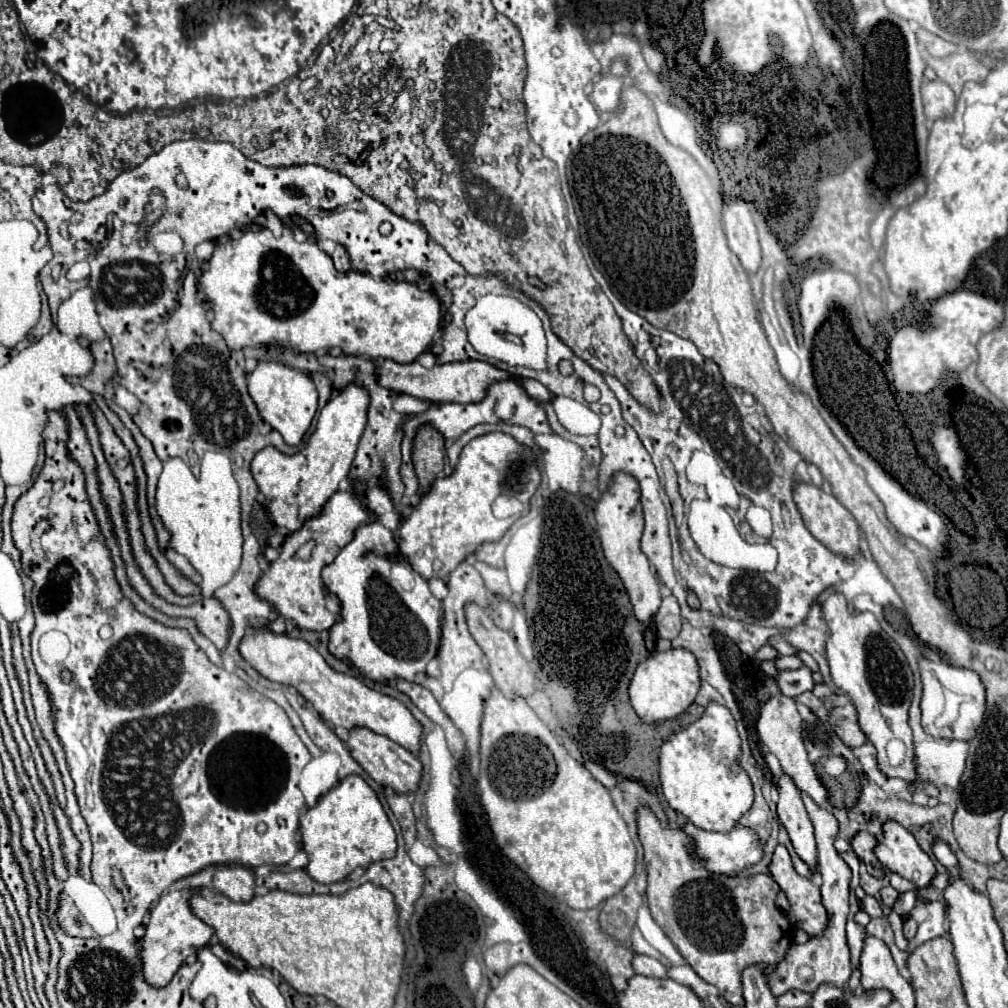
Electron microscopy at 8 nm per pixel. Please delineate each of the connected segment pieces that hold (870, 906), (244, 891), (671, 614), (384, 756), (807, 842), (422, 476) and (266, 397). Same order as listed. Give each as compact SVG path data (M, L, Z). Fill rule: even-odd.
M866 896L866 898L862 900L862 906L864 906L864 910L866 910L872 918L882 918L882 916L884 916L884 914L882 914L882 906L880 906L878 900L872 898L872 896Z
M216 866L212 876L214 890L222 892L234 902L244 902L254 896L254 874L246 866Z
M672 594L662 596L662 604L660 604L660 610L654 618L654 624L656 624L656 634L660 638L674 640L678 636L682 616L680 616L680 606Z
M356 726L352 730L348 730L348 740L344 740L348 752L352 754L352 758L370 774L372 780L376 780L378 784L392 788L398 794L408 794L414 792L418 788L420 782L420 772L422 772L422 764L418 758L414 758L408 750L404 750L400 744L388 740L386 736L374 734L372 730L364 728L364 726Z
M780 774L776 780L778 788L778 804L776 812L782 822L782 826L788 830L788 836L792 840L792 846L796 854L816 868L816 842L814 842L814 828L808 820L806 808L800 798L800 790L796 788L794 780L786 774Z
M422 424L412 442L412 462L424 490L444 470L444 436L430 424Z
M258 362L256 370L248 378L248 394L254 400L258 414L274 430L278 430L288 446L298 446L312 424L318 404L318 392L310 376L292 370L280 362Z

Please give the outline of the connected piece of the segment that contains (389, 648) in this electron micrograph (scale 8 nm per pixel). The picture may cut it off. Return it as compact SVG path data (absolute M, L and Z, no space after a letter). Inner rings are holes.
M370 520L356 528L352 542L322 570L324 586L338 596L342 606L340 622L328 630L328 650L334 658L352 662L372 682L414 682L438 652L440 600L432 596L428 582L418 574L414 574L414 586L408 590L394 582L390 570L398 562L388 560L384 552L392 552L392 532L380 520Z

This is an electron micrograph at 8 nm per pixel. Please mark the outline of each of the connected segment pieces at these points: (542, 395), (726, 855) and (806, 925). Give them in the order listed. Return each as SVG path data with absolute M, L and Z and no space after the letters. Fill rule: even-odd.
M522 380L522 384L524 384L524 388L526 388L528 396L530 396L530 398L534 398L534 400L538 400L540 404L544 404L544 402L550 402L550 400L552 400L552 394L550 394L550 392L548 392L548 388L546 388L546 386L542 386L540 382L536 382L536 380Z
M688 822L686 826L682 826L682 830L692 838L692 856L700 858L704 862L704 866L714 874L738 876L740 870L754 866L756 862L762 860L764 844L760 842L758 834L748 826L736 824L730 832L706 832L706 830L700 830L698 826Z
M778 844L774 850L770 874L790 900L788 918L792 926L802 928L810 938L822 936L828 926L828 912L822 904L820 888L814 886L812 880L796 874L784 844Z

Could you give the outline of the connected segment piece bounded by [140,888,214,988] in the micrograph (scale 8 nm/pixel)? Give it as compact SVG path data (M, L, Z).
M192 888L164 894L154 906L154 910L150 912L150 922L146 924L146 932L140 938L140 948L142 948L140 960L142 960L144 980L154 988L168 986L176 970L184 964L184 960L190 954L196 954L200 948L204 948L214 934L210 926L206 926L200 918L196 918L190 912L188 906L190 896L192 896Z

